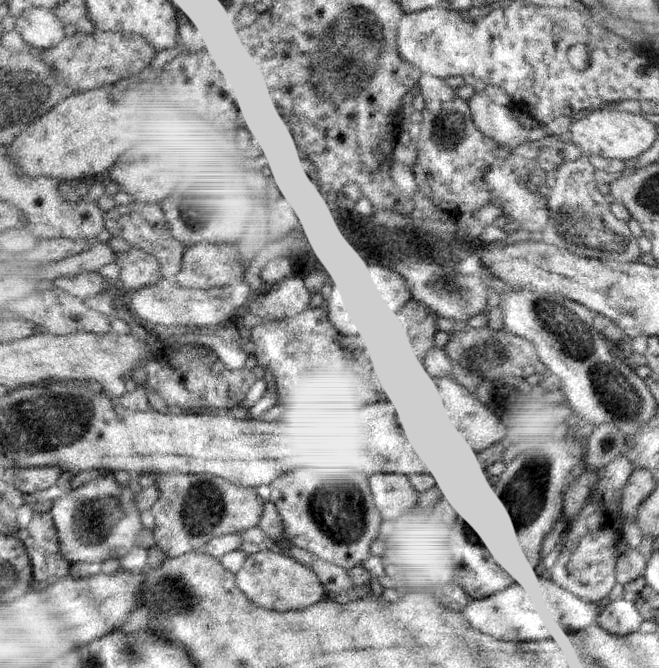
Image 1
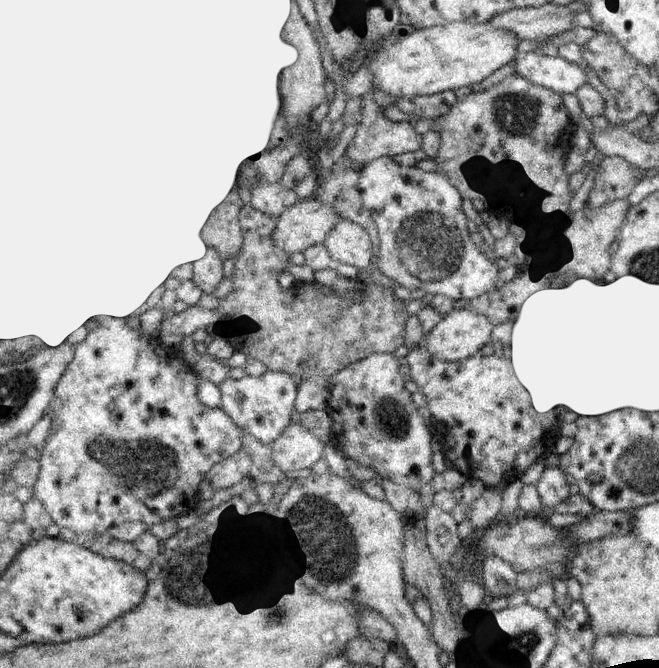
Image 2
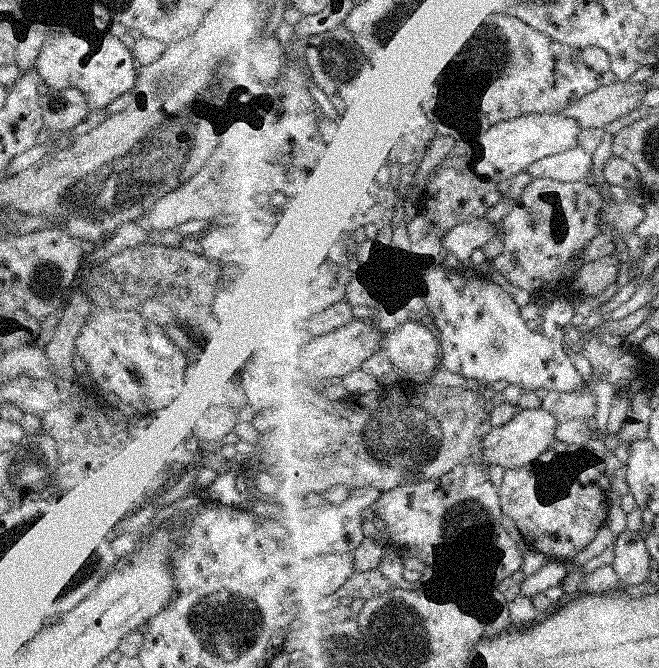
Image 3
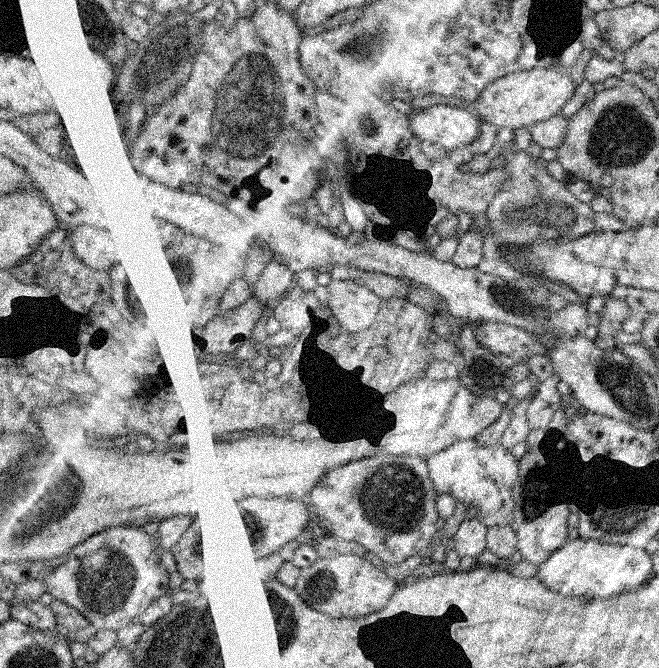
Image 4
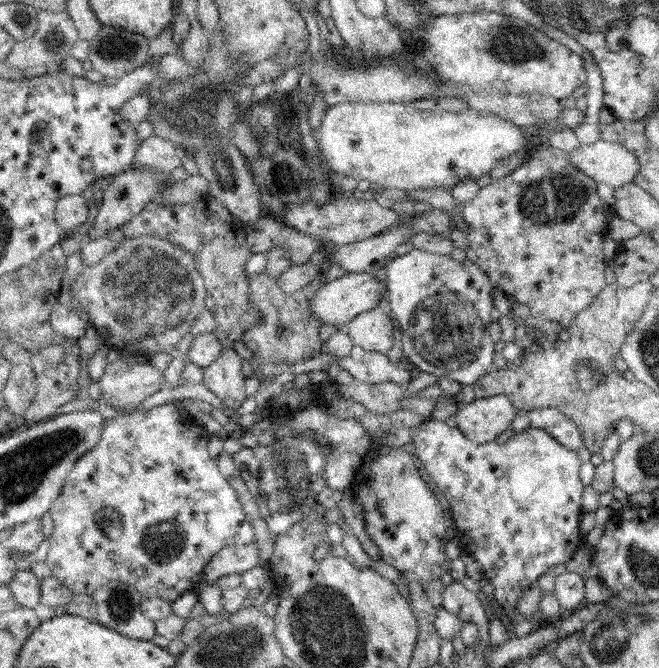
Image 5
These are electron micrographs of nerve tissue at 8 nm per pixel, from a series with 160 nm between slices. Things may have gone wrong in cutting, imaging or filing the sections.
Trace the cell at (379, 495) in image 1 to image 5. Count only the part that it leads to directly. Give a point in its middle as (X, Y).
(517, 507)

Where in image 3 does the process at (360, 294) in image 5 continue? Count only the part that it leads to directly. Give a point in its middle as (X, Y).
(332, 356)

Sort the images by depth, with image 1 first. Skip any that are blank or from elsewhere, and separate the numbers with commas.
1, 4, 3, 2, 5

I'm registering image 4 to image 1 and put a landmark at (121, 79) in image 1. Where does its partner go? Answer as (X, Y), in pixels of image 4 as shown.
(25, 165)

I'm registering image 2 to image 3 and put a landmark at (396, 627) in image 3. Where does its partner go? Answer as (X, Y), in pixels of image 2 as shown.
(315, 523)

